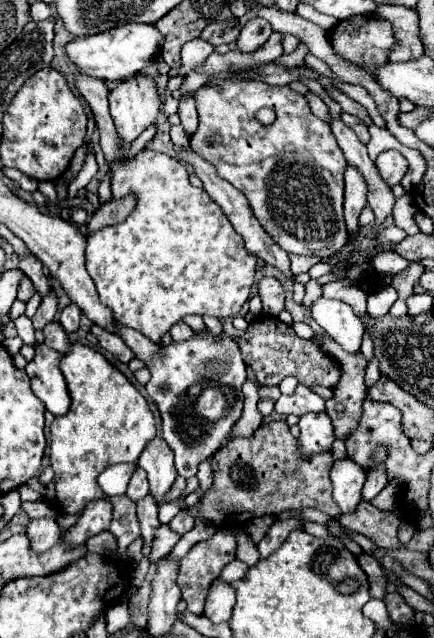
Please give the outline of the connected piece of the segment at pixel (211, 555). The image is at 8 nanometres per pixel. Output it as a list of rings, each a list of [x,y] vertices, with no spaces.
[[[224,528],[224,530],[216,530],[214,536],[210,536],[208,540],[202,540],[202,542],[194,544],[194,546],[190,548],[190,552],[180,560],[178,584],[180,584],[182,598],[186,600],[190,612],[202,614],[208,588],[210,588],[212,582],[220,576],[222,568],[236,558],[236,546],[238,546],[238,544],[236,544],[236,534],[234,534],[234,530],[226,530],[226,528]]]

